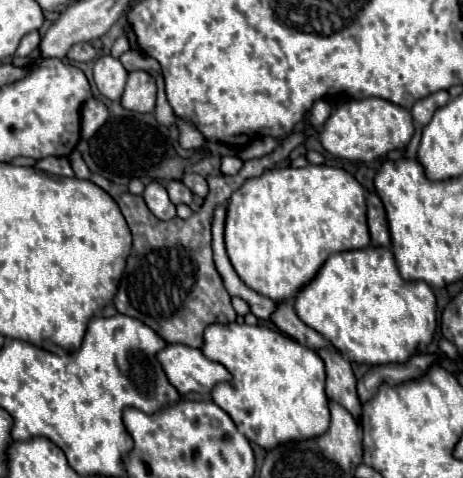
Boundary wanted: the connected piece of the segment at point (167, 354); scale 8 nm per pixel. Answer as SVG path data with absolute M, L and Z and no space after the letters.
M168 344L156 354L168 382L186 396L188 392L208 394L214 384L230 380L230 372L218 364L208 360L198 348L190 348L184 344Z

